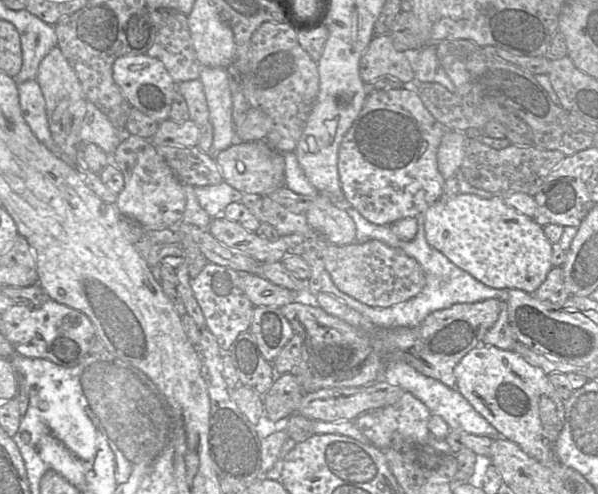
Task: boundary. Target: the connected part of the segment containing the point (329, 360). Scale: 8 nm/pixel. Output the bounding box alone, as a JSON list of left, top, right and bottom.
[280,299,501,393]

